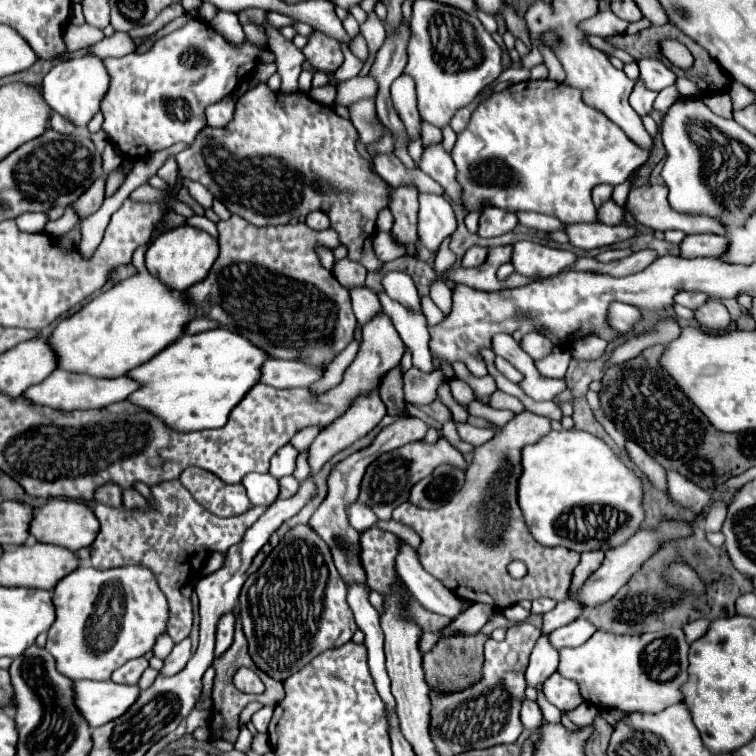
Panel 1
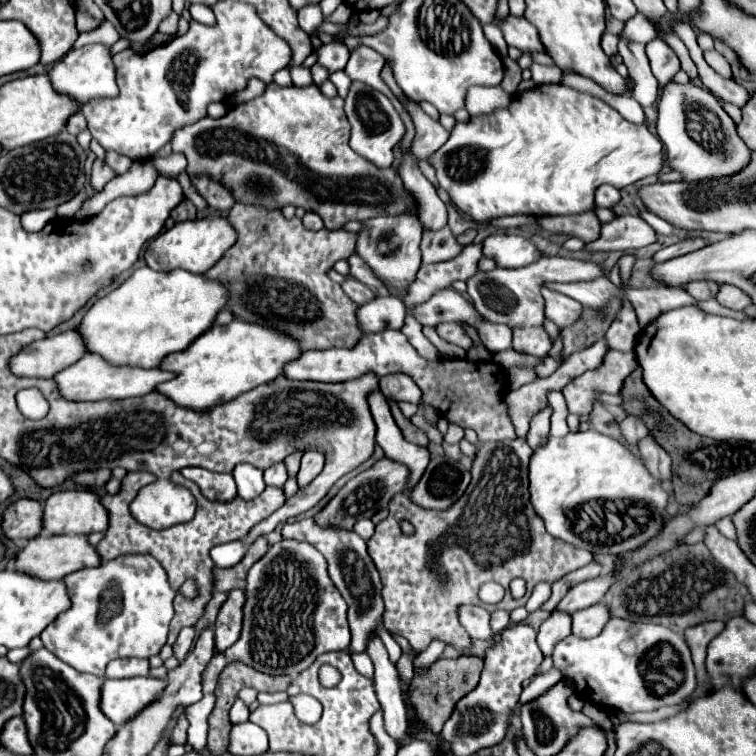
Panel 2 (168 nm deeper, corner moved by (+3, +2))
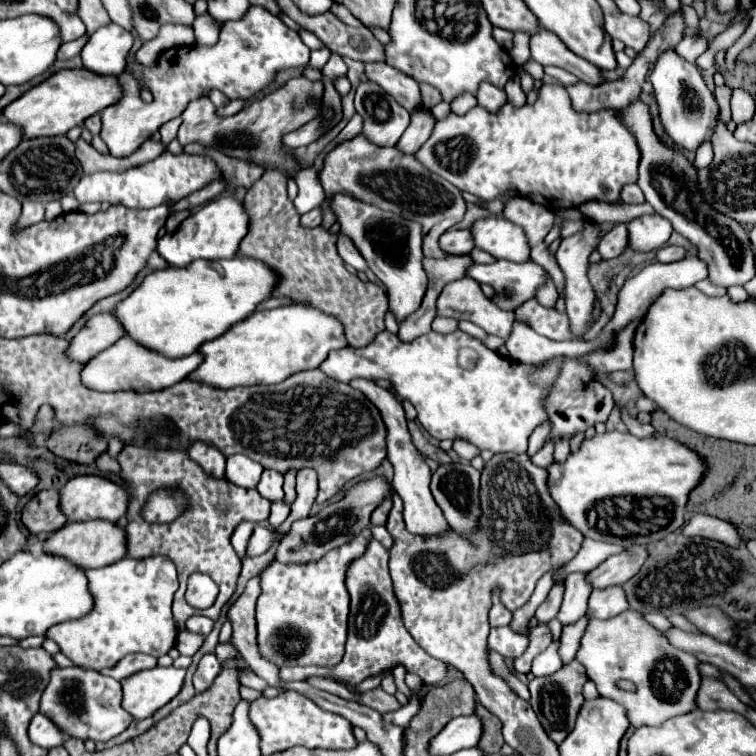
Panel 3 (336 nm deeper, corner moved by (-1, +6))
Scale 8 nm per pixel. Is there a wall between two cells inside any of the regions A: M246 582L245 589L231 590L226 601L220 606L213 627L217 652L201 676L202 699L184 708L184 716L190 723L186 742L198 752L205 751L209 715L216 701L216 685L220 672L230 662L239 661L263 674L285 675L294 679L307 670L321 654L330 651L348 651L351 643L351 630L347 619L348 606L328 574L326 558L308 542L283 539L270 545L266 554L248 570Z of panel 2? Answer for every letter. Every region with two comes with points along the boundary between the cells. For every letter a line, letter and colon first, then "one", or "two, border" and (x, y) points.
A: two, border (244, 589), (242, 621), (238, 639), (230, 647), (221, 652), (216, 652)

